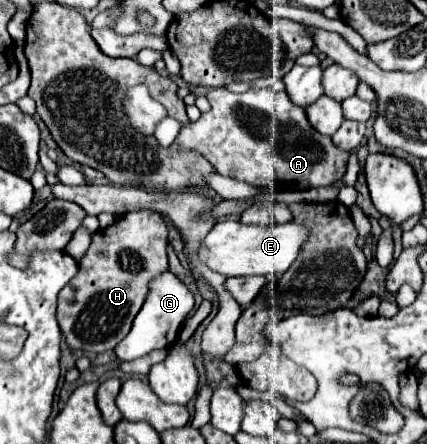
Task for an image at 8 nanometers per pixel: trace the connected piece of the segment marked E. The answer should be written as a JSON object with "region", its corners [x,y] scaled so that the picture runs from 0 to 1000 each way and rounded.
{"region":[[[515,498],[473,543],[464,574],[496,606],[525,624],[571,619],[660,619],[703,574],[703,556],[721,547],[726,516],[712,502],[674,498],[646,507],[571,507],[562,498]]]}

